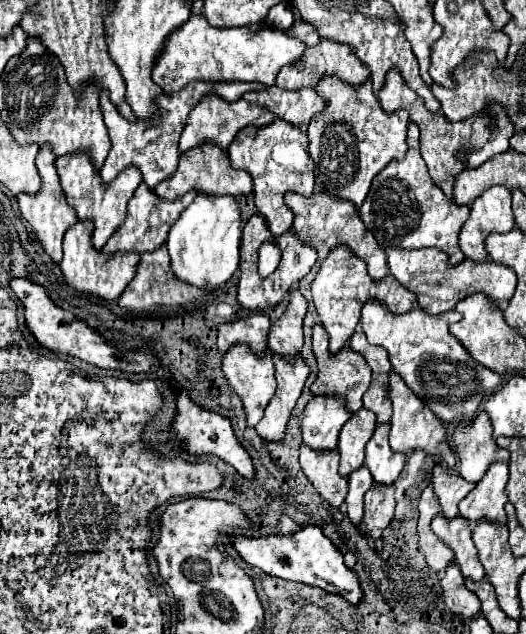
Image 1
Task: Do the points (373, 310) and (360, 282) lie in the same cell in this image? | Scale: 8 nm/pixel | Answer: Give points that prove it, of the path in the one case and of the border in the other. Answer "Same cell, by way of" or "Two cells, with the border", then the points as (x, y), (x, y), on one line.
Two cells, with the border (359, 327), (362, 308), (370, 298), (377, 298), (393, 313), (398, 314), (409, 312), (416, 304)

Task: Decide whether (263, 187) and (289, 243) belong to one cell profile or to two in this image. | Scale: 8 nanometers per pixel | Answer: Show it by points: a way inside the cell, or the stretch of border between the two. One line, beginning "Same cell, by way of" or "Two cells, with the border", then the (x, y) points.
Two cells, with the border (258, 213), (262, 213), (262, 216), (266, 218), (268, 228), (274, 238), (291, 230)

